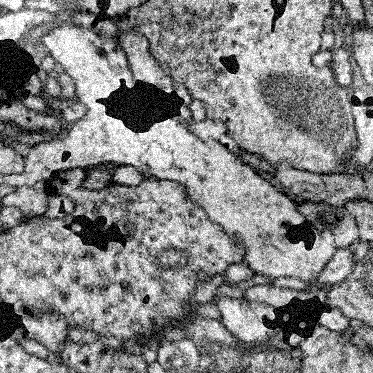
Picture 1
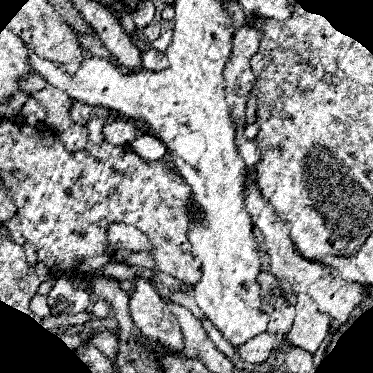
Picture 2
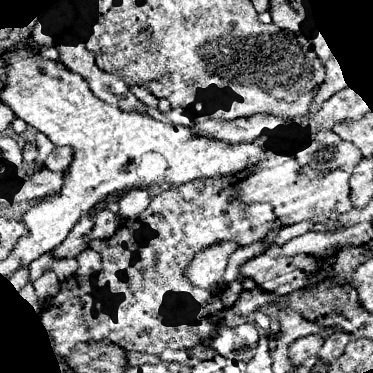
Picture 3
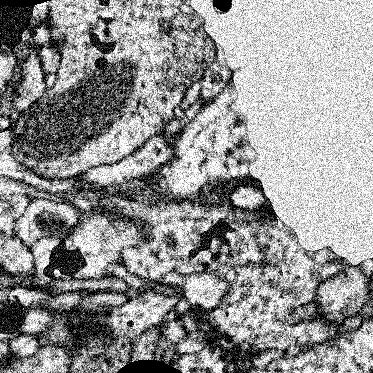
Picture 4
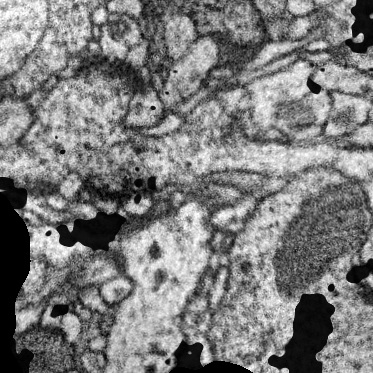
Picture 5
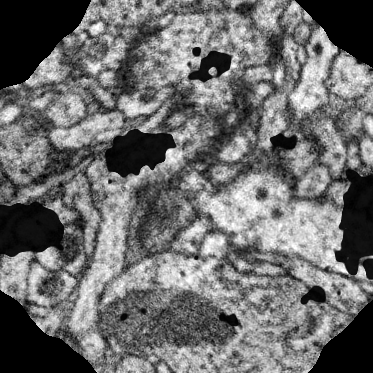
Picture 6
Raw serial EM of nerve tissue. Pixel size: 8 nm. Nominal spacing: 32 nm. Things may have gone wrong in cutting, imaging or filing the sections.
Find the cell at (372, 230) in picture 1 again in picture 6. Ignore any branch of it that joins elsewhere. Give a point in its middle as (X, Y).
(45, 288)

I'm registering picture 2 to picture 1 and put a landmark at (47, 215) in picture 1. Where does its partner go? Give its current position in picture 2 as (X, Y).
(62, 136)

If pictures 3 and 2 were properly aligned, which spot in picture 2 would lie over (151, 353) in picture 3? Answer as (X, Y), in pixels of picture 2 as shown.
(23, 233)

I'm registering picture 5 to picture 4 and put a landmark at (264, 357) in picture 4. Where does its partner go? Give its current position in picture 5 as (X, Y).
(74, 66)

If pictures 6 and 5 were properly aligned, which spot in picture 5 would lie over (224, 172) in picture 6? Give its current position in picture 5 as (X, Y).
(158, 211)

